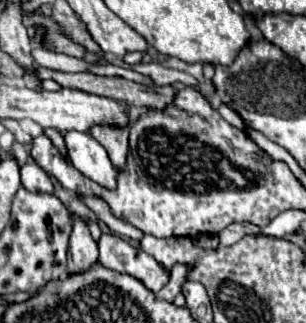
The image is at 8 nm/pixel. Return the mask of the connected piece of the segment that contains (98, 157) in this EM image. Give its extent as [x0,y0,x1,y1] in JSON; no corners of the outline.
[62,130,116,188]

